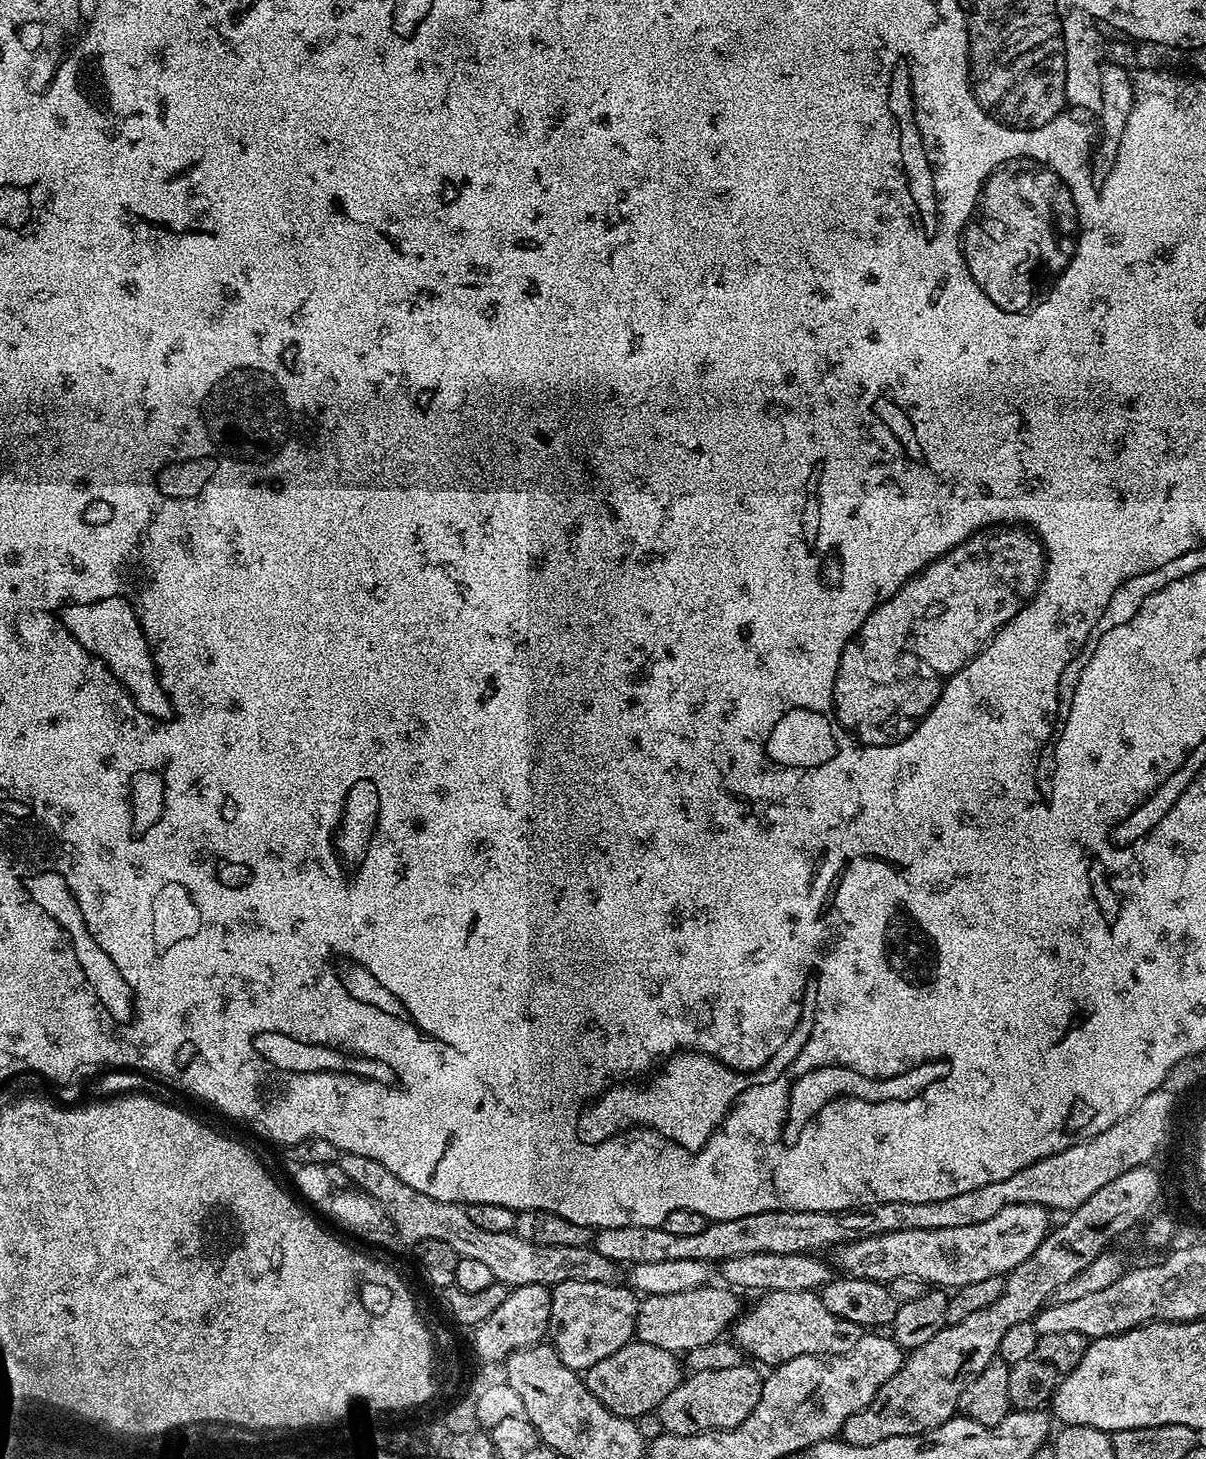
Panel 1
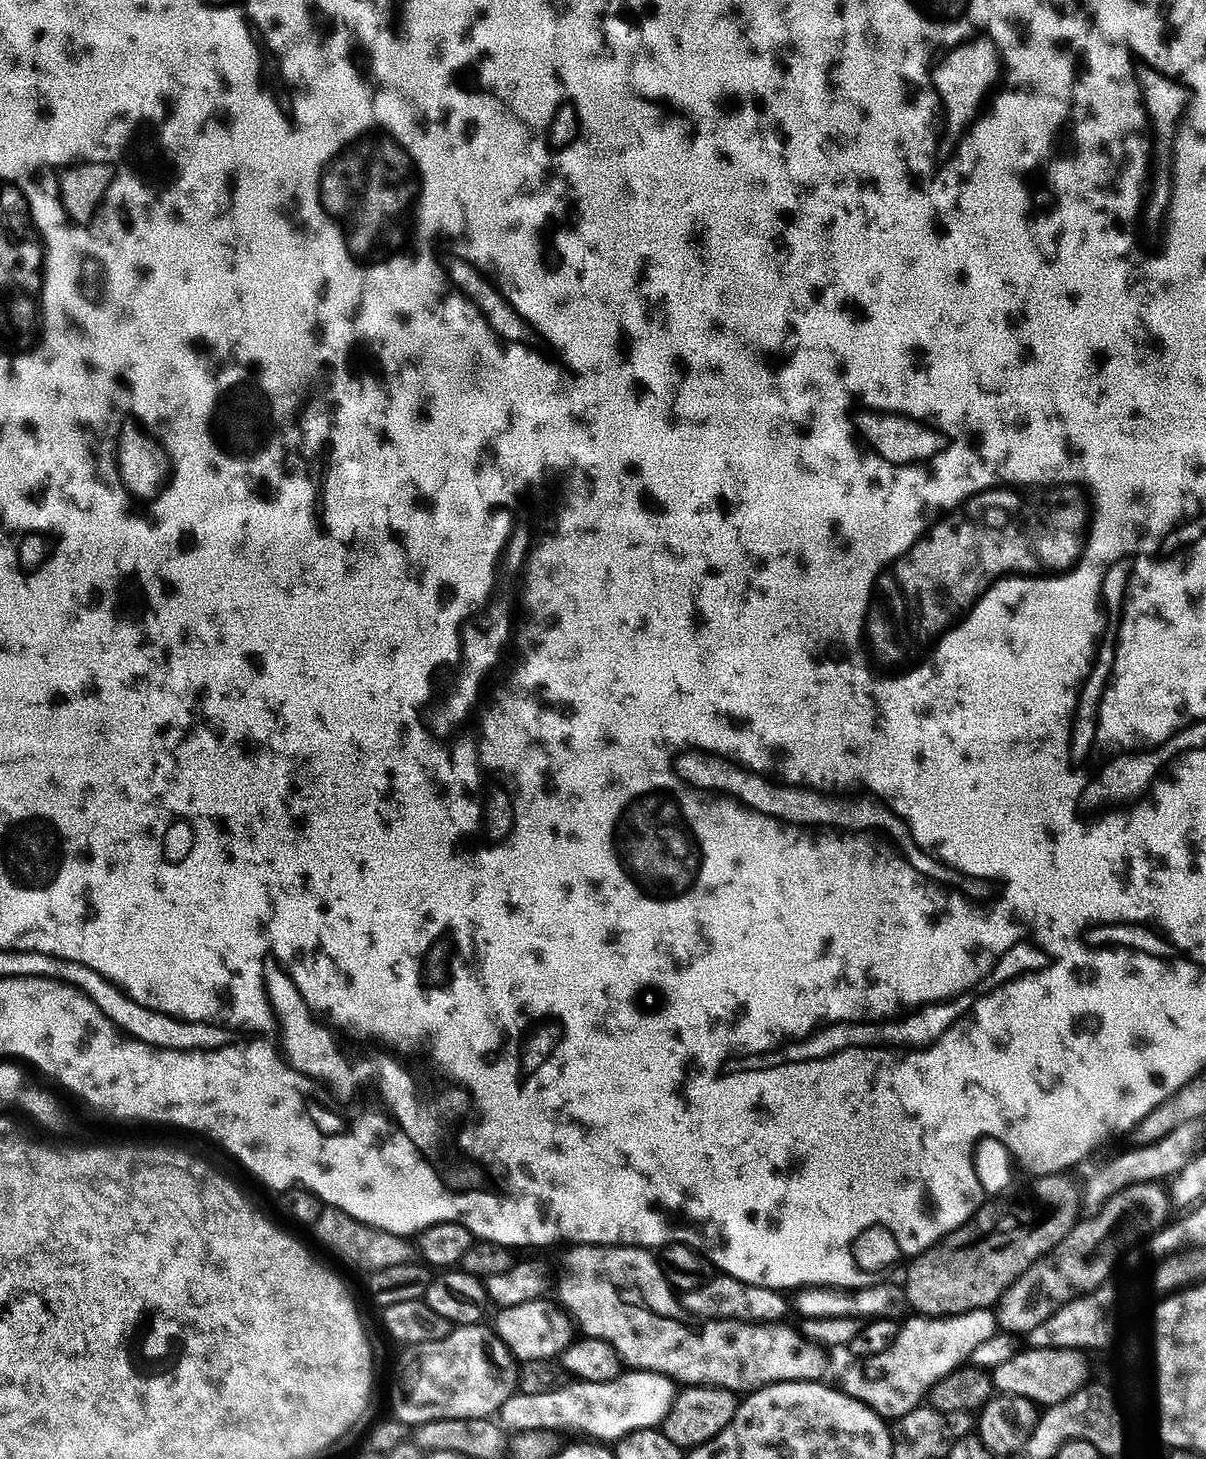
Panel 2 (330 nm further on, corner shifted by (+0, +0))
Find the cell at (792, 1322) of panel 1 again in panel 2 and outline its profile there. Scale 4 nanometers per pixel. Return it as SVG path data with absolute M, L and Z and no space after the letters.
M573 1244L567 1249L564 1256L565 1276L560 1281L555 1281L555 1299L561 1308L572 1318L572 1323L583 1335L590 1338L602 1338L618 1354L621 1365L625 1369L637 1372L657 1372L663 1376L669 1376L677 1385L687 1386L690 1384L712 1384L715 1388L725 1388L737 1394L756 1392L762 1386L770 1386L774 1382L790 1382L791 1380L820 1380L823 1377L824 1367L828 1360L825 1349L820 1345L805 1339L795 1328L791 1328L788 1322L777 1322L774 1324L750 1324L747 1320L701 1320L688 1312L683 1303L678 1299L677 1293L664 1277L664 1271L660 1268L659 1259L647 1248L629 1248L627 1246L609 1246L607 1244Z

